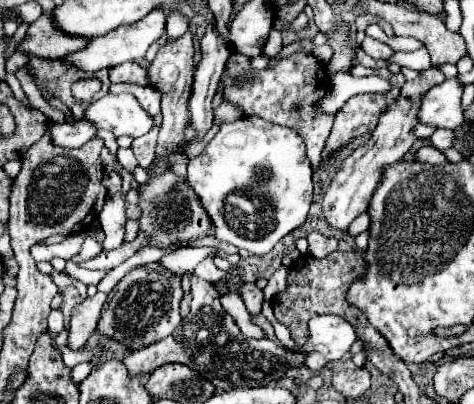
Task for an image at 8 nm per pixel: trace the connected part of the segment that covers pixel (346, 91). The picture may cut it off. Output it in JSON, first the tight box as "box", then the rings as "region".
{"box":[322,73,394,113],"region":[[[334,73],[328,75],[328,97],[322,101],[322,111],[336,113],[344,101],[348,101],[354,95],[376,91],[376,93],[388,93],[394,85],[390,81],[384,81],[380,77],[354,77],[350,73]]]}

